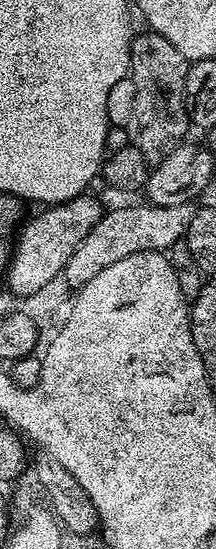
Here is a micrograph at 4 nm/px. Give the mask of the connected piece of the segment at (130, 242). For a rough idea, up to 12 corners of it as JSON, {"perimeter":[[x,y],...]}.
{"perimeter":[[190,202],[108,209],[62,277],[82,288],[146,250],[170,251],[193,220]]}

